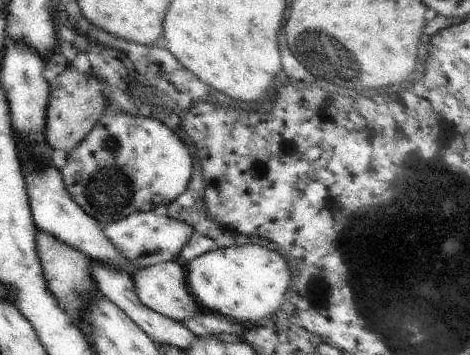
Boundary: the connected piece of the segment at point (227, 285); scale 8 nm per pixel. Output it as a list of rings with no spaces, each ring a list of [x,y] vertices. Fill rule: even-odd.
[[[251,243],[243,246],[220,247],[218,250],[200,255],[187,265],[186,277],[188,291],[204,311],[225,316],[248,326],[269,322],[272,315],[281,314],[280,307],[284,303],[291,283],[287,261],[274,250]]]

